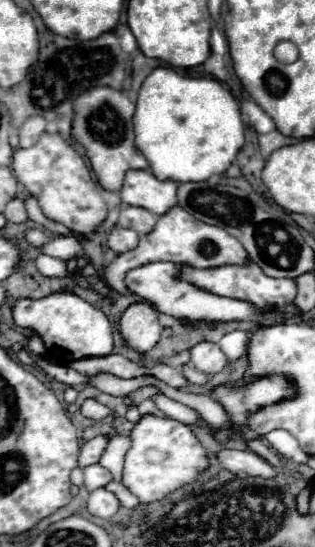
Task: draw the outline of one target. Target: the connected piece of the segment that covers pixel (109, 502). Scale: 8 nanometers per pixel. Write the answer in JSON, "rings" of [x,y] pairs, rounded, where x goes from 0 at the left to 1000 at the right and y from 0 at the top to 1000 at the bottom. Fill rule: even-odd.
{"rings":[[[305,894],[286,901],[279,909],[279,934],[305,945],[330,945],[330,949],[349,949],[375,938],[381,931],[381,916],[362,901],[349,901],[343,894]]]}

